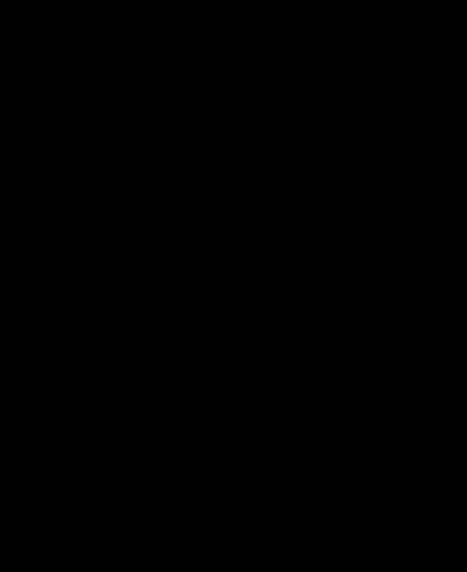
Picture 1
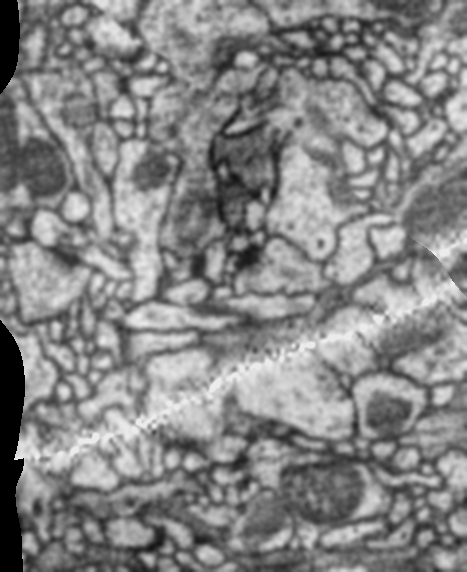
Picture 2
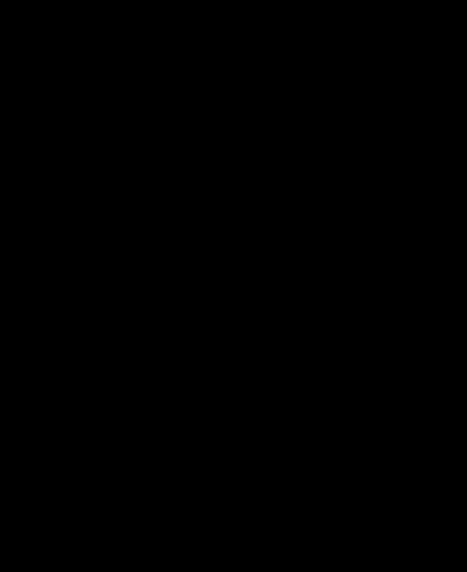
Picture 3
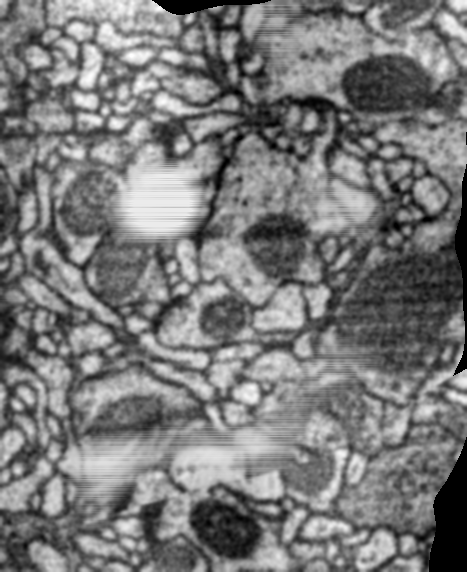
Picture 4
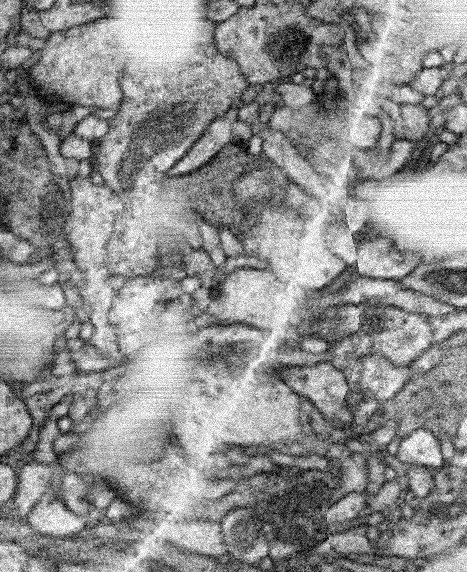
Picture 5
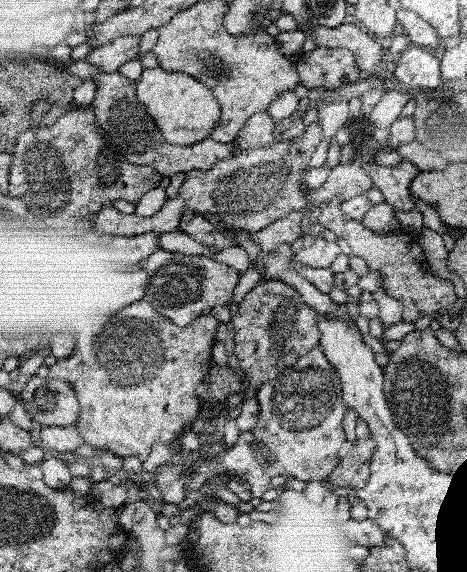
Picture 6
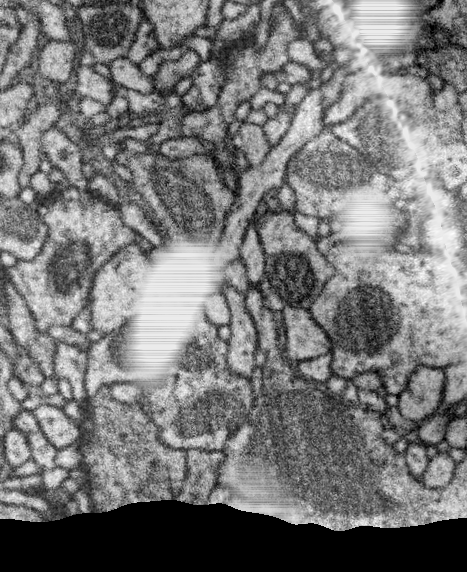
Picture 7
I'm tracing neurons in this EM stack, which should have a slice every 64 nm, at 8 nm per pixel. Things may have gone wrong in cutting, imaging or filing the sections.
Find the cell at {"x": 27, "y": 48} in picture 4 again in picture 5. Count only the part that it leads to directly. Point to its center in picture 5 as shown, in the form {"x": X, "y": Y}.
{"x": 14, "y": 55}

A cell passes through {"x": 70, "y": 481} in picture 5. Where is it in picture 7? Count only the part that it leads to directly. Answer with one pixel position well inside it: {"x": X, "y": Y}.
{"x": 108, "y": 31}

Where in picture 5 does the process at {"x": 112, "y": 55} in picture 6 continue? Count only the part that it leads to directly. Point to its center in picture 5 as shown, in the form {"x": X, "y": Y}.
{"x": 388, "y": 432}

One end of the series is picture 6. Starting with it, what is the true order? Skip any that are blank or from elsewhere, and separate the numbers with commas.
6, 7, 4, 2, 5

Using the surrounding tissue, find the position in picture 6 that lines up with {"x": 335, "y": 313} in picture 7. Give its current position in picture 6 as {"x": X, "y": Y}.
{"x": 138, "y": 322}

